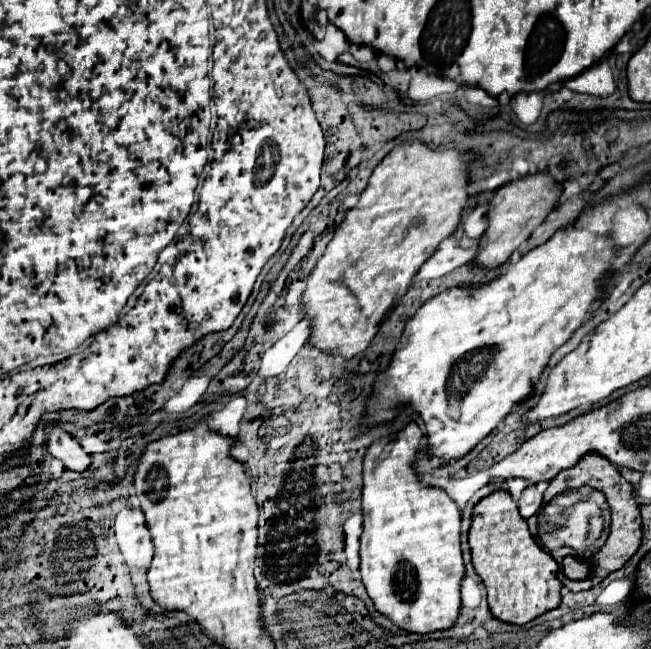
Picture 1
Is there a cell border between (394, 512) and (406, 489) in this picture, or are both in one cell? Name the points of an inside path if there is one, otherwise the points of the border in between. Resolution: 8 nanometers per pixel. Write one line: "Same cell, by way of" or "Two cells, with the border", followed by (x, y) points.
Same cell, by way of (398, 504)

